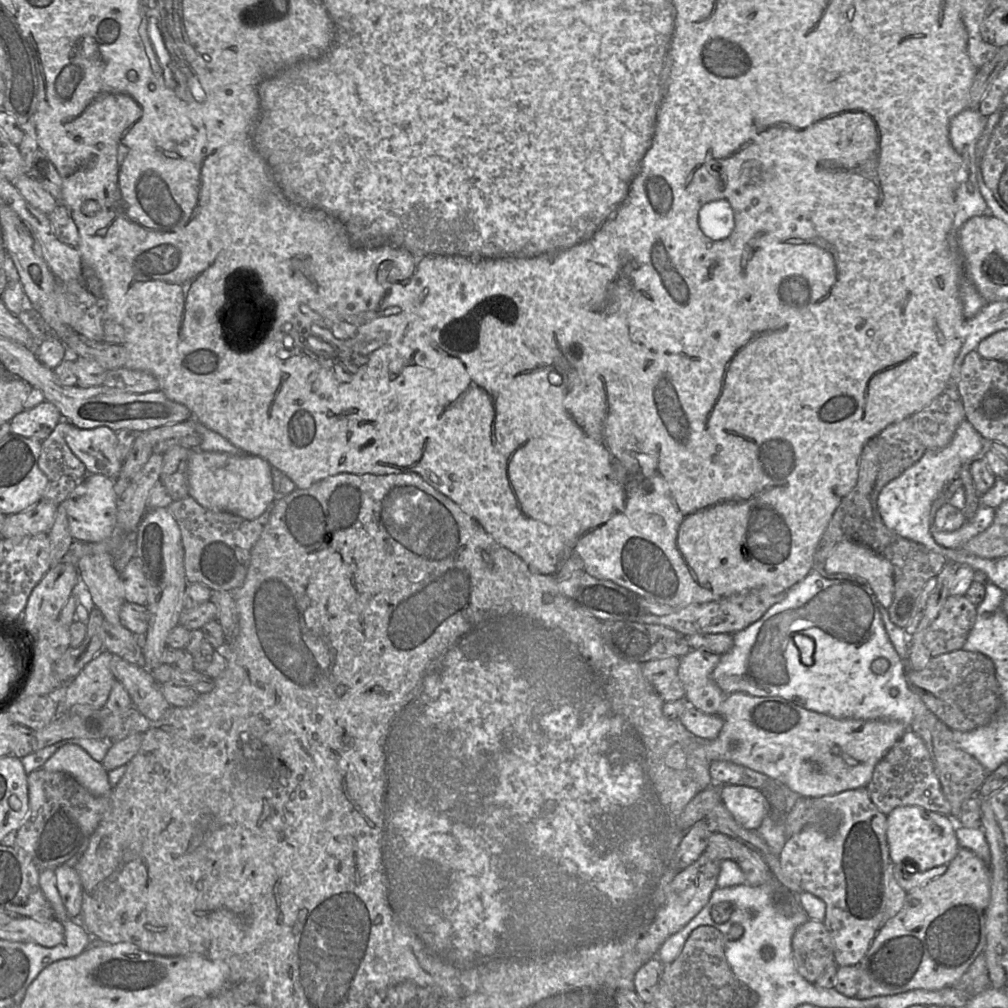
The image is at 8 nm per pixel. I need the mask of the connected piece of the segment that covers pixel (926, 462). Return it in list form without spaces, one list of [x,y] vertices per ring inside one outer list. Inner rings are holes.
[[[964,420],[946,447],[926,450],[919,461],[882,488],[877,498],[877,509],[884,524],[898,535],[940,554],[942,546],[936,543],[931,532],[931,506],[946,485],[957,477],[961,468],[982,457],[985,450],[987,442]]]

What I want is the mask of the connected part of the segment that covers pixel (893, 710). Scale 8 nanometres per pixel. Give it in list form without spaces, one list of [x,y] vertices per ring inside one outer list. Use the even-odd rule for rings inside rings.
[[[812,571],[790,587],[784,599],[769,608],[758,621],[732,635],[733,647],[721,655],[712,673],[712,679],[725,694],[743,692],[758,697],[781,697],[838,719],[885,718],[906,723],[914,714],[916,694],[907,683],[906,664],[888,637],[875,593],[863,579],[831,579]],[[795,634],[803,634],[813,640],[815,650],[811,665],[800,660],[792,641]],[[880,658],[889,662],[889,668],[882,674],[876,674],[872,663]]]

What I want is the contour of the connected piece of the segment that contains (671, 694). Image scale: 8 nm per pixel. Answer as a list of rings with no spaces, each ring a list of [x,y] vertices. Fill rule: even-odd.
[[[667,657],[642,663],[644,677],[664,702],[684,699],[685,692],[678,676],[680,659]]]

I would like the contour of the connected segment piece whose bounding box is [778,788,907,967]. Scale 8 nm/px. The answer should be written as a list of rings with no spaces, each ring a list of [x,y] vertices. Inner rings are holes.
[[[866,788],[846,790],[837,794],[812,797],[813,805],[824,812],[835,812],[839,817],[837,829],[830,834],[814,825],[786,838],[778,853],[783,874],[804,892],[811,893],[825,902],[823,923],[834,945],[834,961],[838,966],[857,966],[884,922],[894,917],[903,907],[907,892],[897,883],[887,842],[887,815],[872,802]]]

